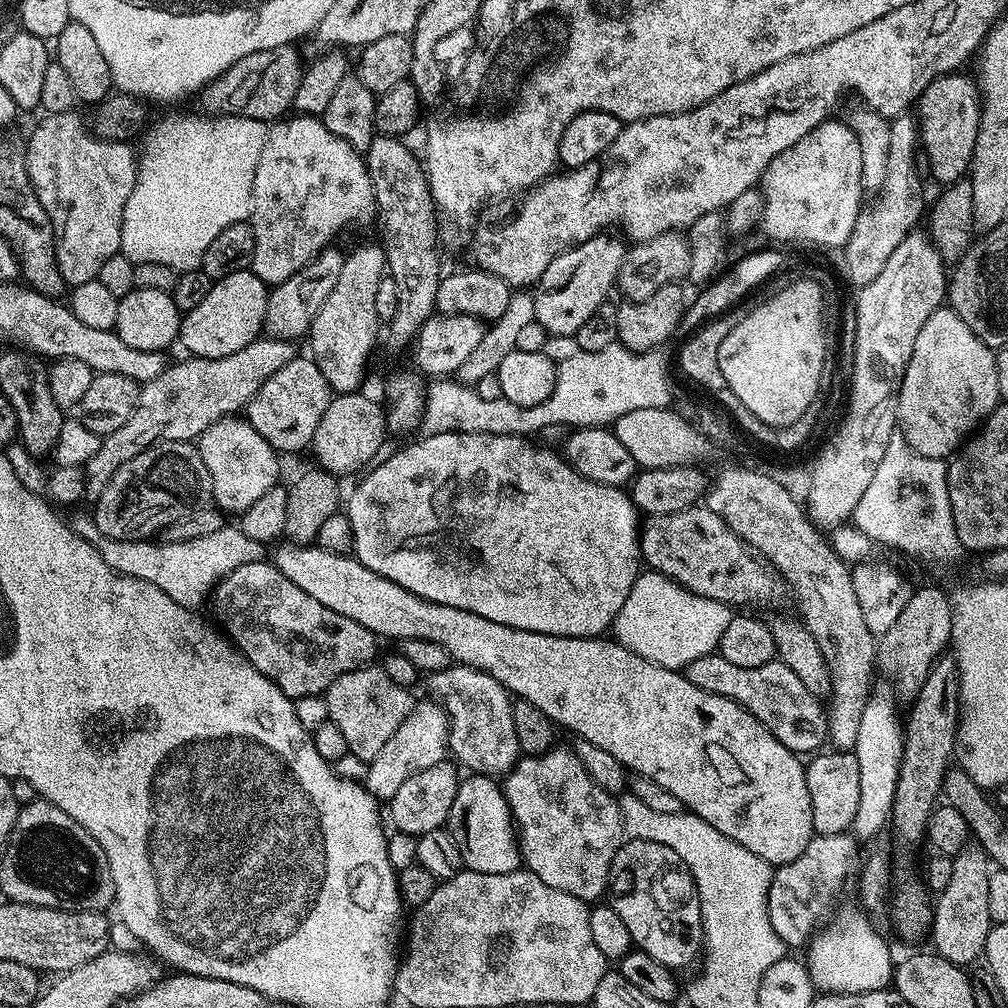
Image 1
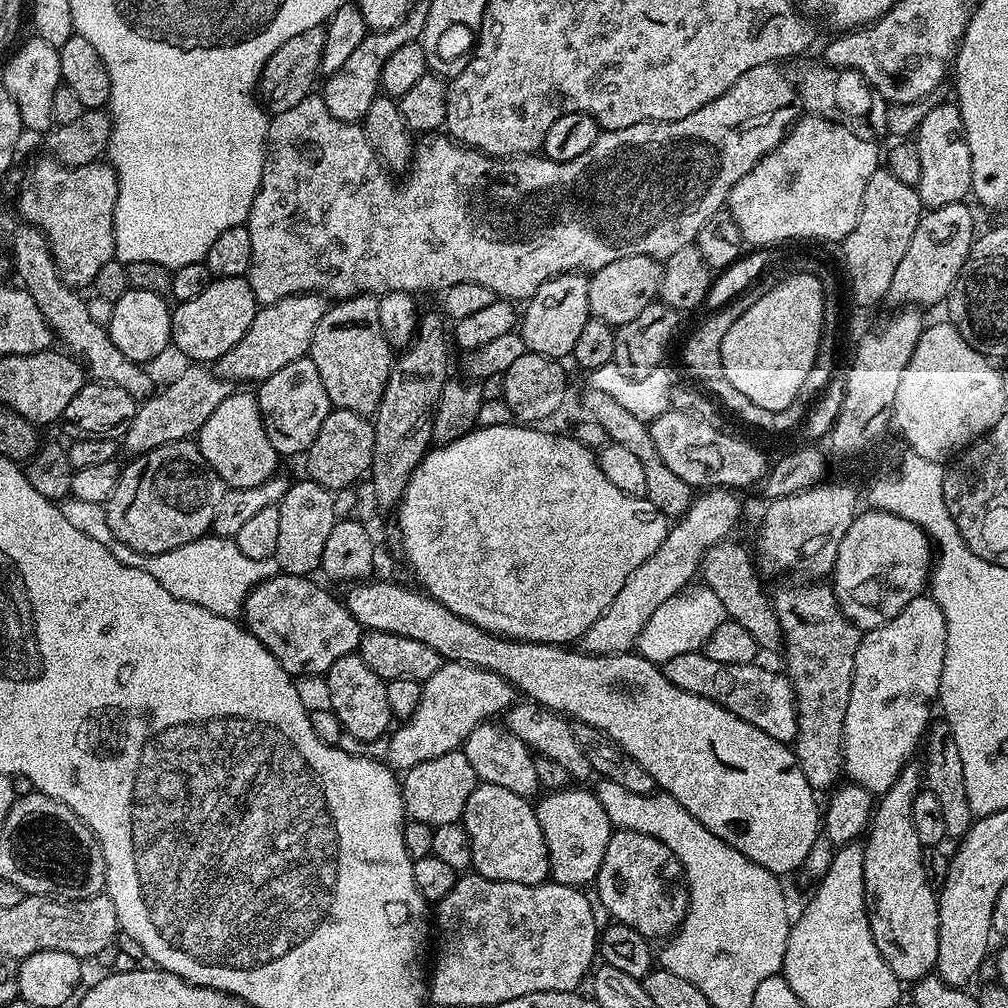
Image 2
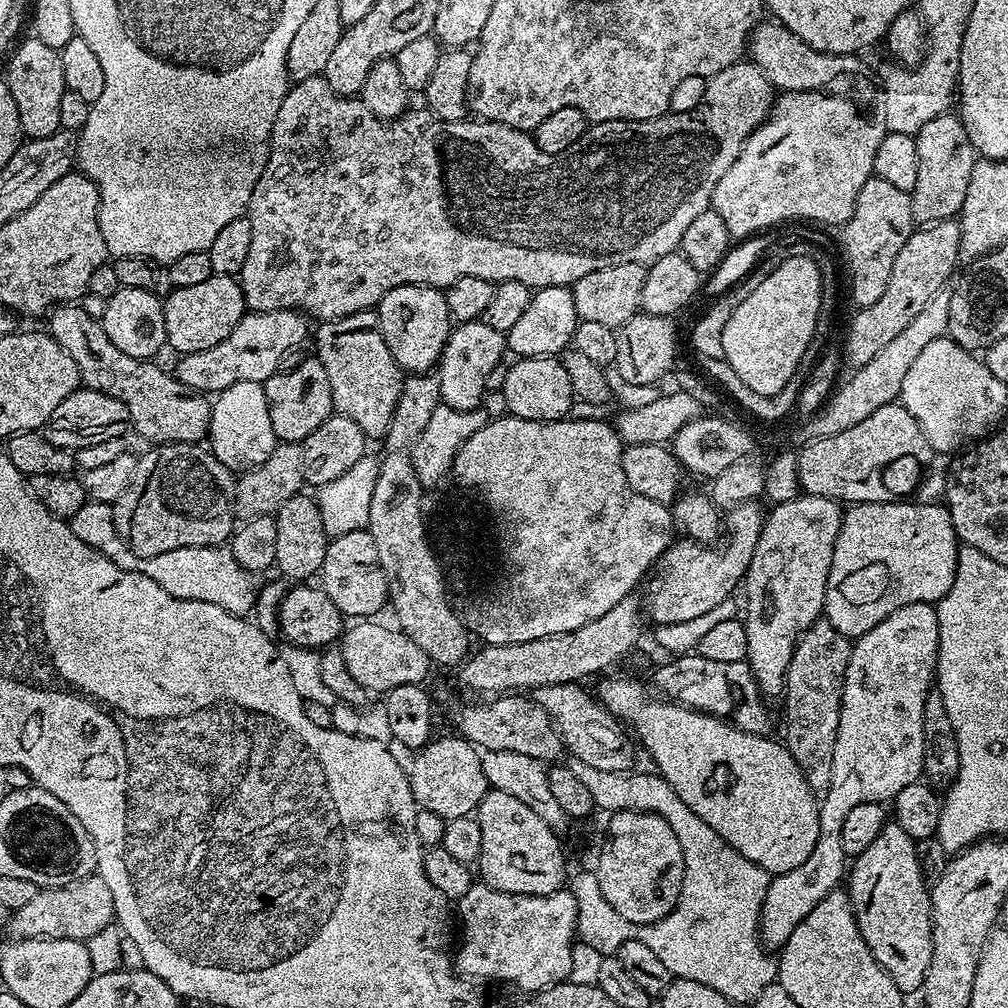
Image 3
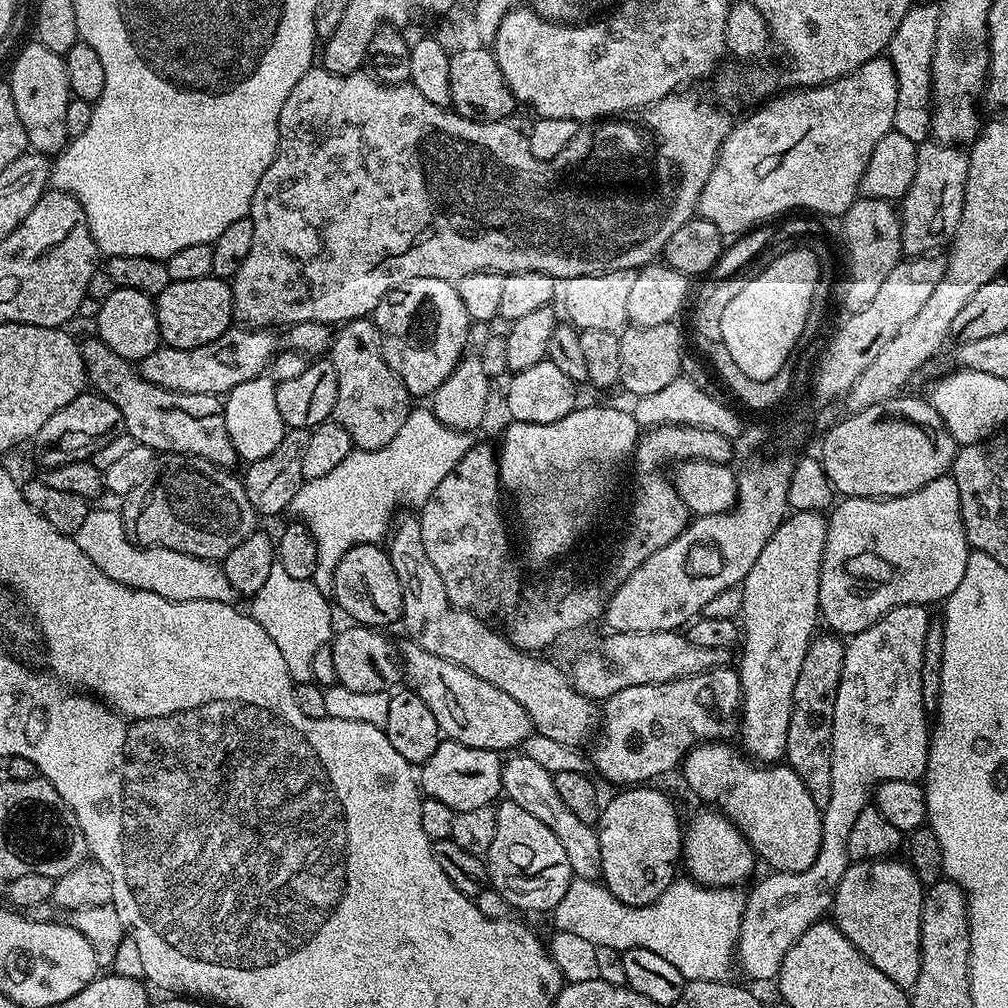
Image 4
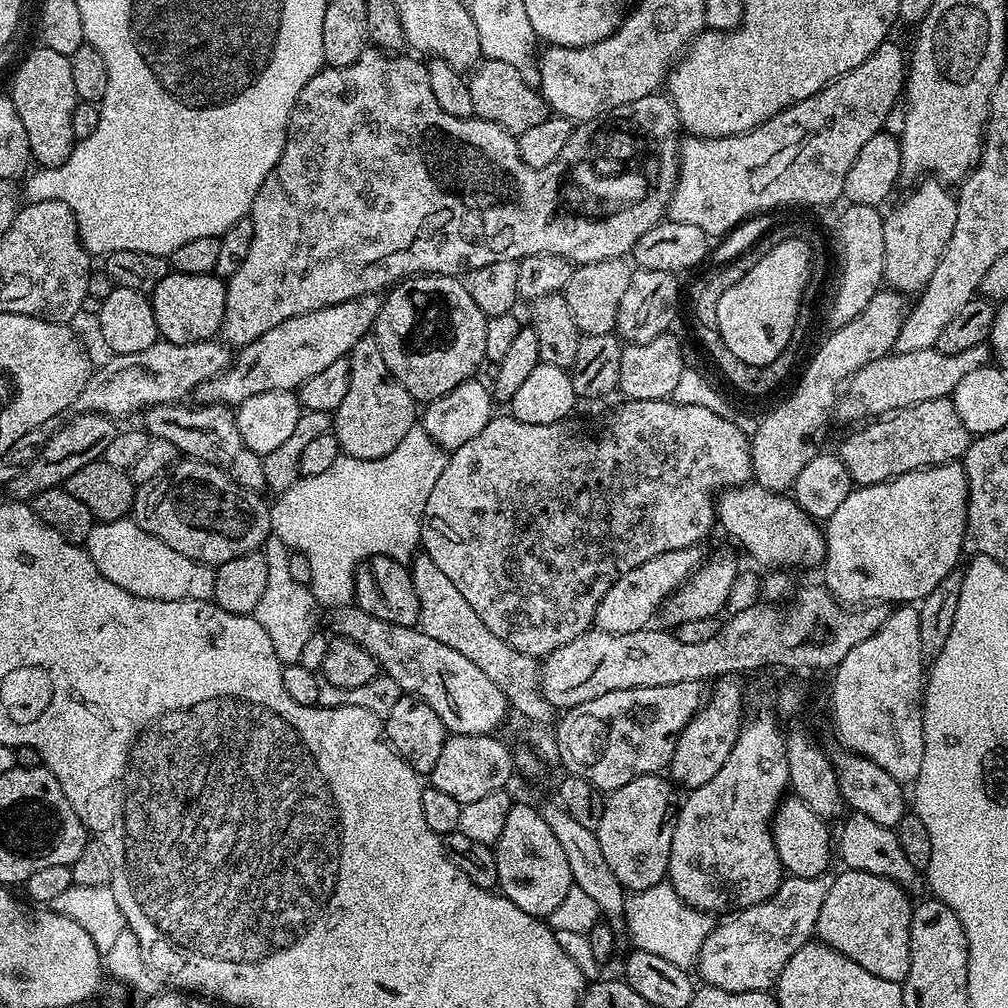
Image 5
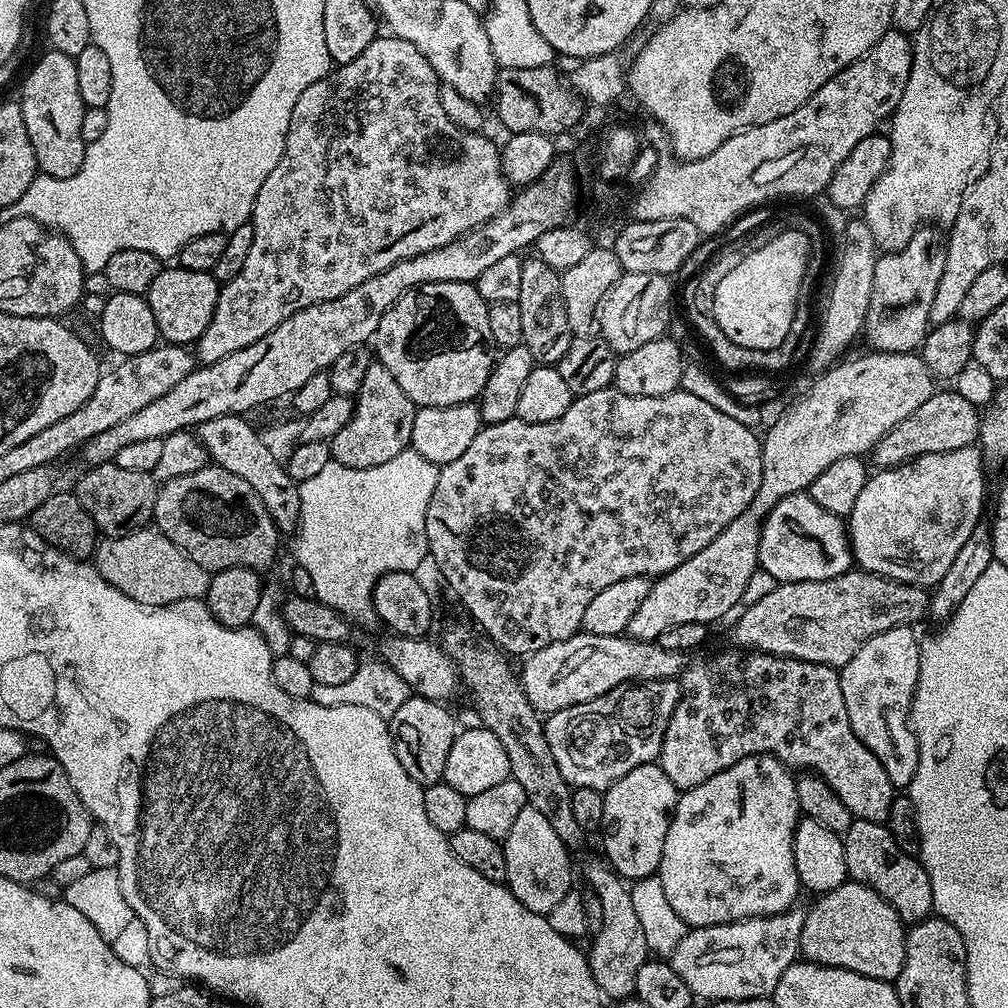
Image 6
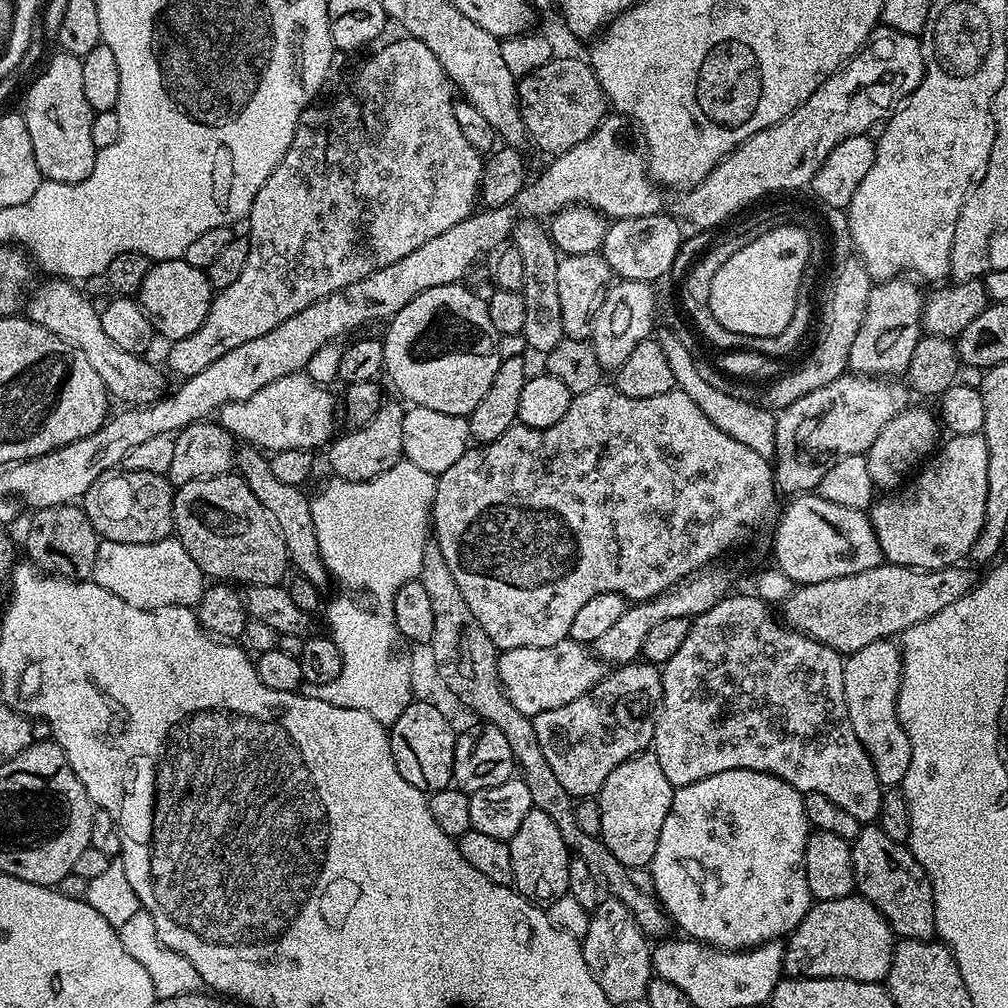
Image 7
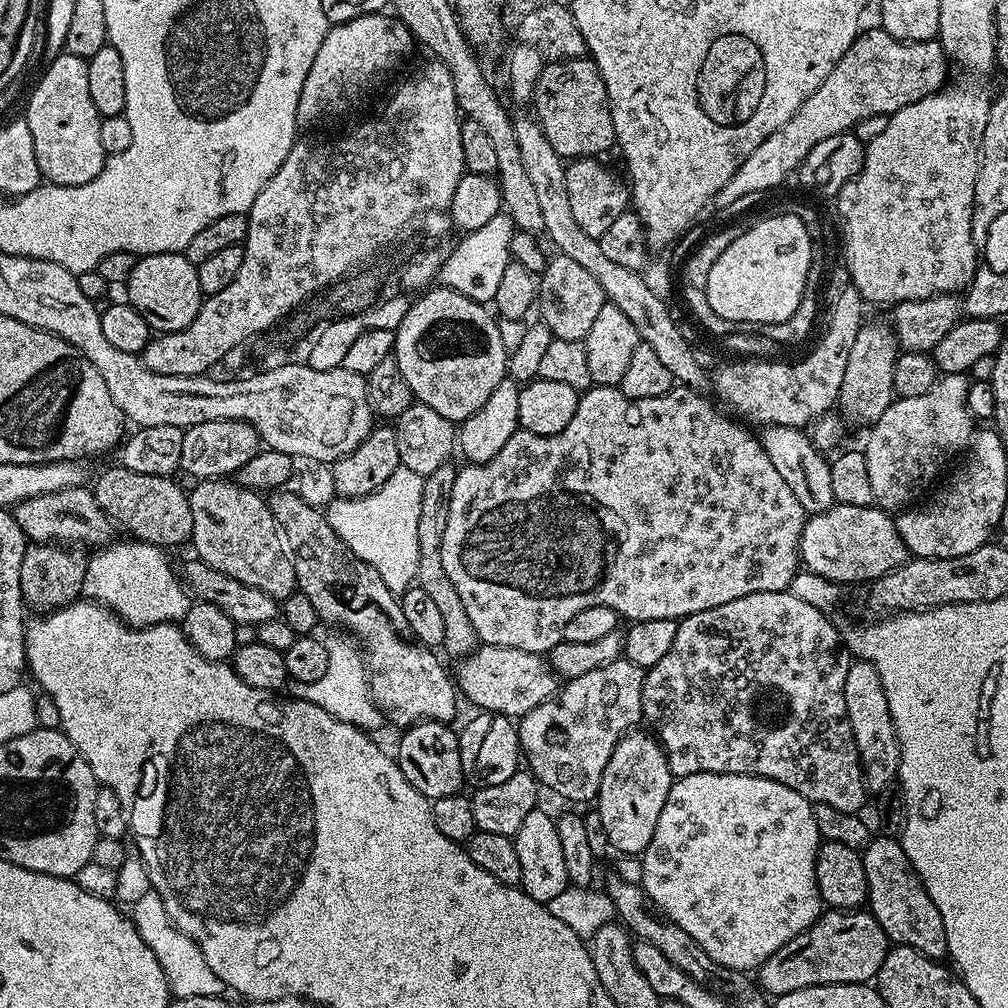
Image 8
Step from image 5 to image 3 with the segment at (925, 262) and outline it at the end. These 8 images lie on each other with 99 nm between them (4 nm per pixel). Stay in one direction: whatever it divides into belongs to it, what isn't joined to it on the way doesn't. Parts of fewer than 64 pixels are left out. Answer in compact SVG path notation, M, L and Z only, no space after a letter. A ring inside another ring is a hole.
M938 114L915 133L918 150L918 182L914 182L912 214L921 225L927 226L937 220L959 217L962 202L966 202L966 186L970 186L970 174L974 170L978 153L964 129L959 115Z

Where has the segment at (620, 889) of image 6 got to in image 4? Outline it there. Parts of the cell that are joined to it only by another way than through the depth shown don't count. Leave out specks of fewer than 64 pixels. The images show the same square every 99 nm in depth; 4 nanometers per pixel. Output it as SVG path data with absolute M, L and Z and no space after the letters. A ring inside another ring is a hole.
M522 754L509 755L503 761L503 766L503 795L522 806L522 810L534 814L538 822L546 822L546 826L554 830L558 842L562 842L562 850L566 850L566 858L570 858L573 877L599 881L602 877L602 846L598 846L596 829L593 825L582 822L565 802L562 802L562 798L558 796L553 773L542 770L542 766L534 762L534 758L526 758Z

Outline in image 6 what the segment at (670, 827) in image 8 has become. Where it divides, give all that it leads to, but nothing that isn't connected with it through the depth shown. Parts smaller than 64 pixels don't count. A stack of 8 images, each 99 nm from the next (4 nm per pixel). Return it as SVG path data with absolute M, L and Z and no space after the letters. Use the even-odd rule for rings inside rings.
M747 756L734 762L734 766L714 774L714 778L706 778L706 782L681 791L676 802L676 809L672 812L670 830L666 830L666 843L662 845L662 862L658 873L662 890L666 890L666 898L670 901L674 914L678 914L678 918L682 918L682 922L688 928L705 928L719 924L733 924L755 916L773 916L779 912L788 911L797 903L796 895L801 895L802 892L798 870L794 866L794 850L792 849L794 830L801 819L796 776L790 771L788 765L783 764L776 756Z

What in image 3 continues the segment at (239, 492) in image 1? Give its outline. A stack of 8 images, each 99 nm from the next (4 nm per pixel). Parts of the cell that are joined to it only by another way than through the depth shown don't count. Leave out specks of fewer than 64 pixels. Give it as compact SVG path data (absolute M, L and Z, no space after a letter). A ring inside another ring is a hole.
M234 382L234 386L226 386L226 390L215 393L206 440L212 455L234 474L266 462L278 441L274 426L270 426L270 406L266 406L264 385L258 382Z

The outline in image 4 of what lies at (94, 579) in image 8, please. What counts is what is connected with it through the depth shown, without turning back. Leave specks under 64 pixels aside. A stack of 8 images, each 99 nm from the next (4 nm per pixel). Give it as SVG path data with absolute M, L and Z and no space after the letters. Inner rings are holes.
M93 507L82 521L75 537L78 550L114 582L138 590L150 590L174 602L222 602L232 604L238 593L230 586L223 567L217 561L194 558L173 548L141 546L131 535L124 533L124 520L112 508Z

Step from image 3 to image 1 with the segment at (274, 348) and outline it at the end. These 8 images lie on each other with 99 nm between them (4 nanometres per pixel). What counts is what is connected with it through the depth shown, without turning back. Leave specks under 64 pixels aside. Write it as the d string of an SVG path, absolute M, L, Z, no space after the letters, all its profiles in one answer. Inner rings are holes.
M332 251L321 253L307 268L295 272L286 282L275 285L269 291L263 331L271 339L293 342L292 340L298 339L299 336L307 337L318 310L322 310L322 306L330 298L330 290L334 290L344 265L344 256Z

